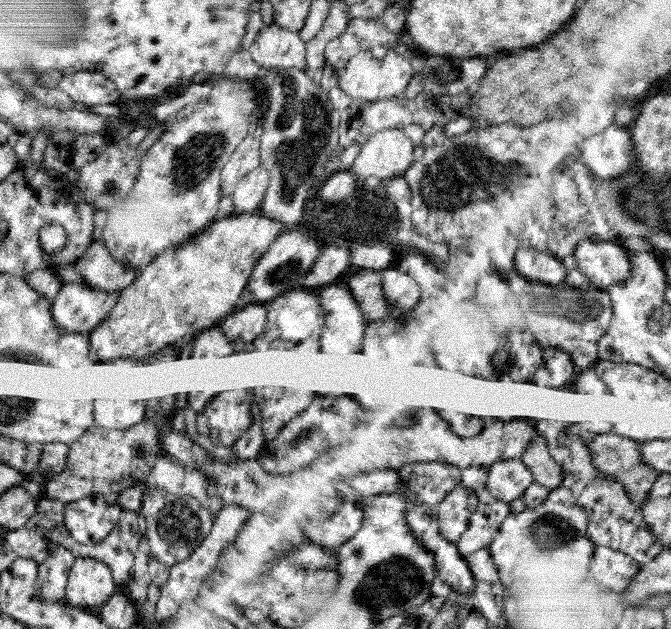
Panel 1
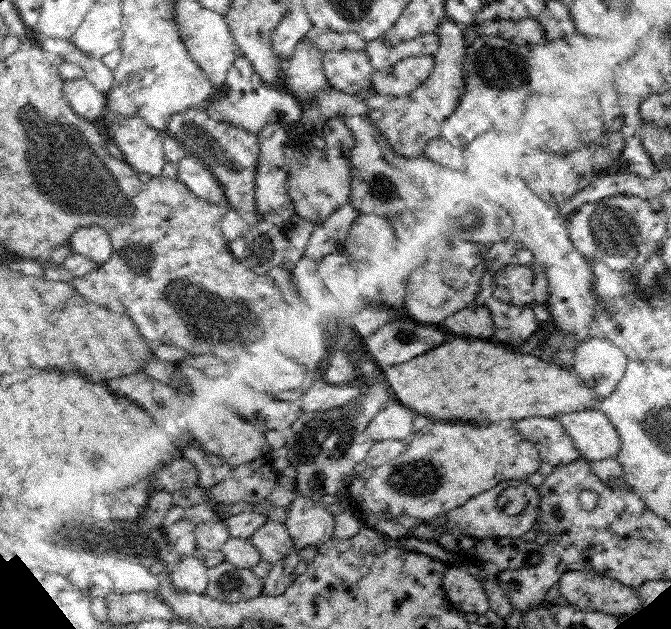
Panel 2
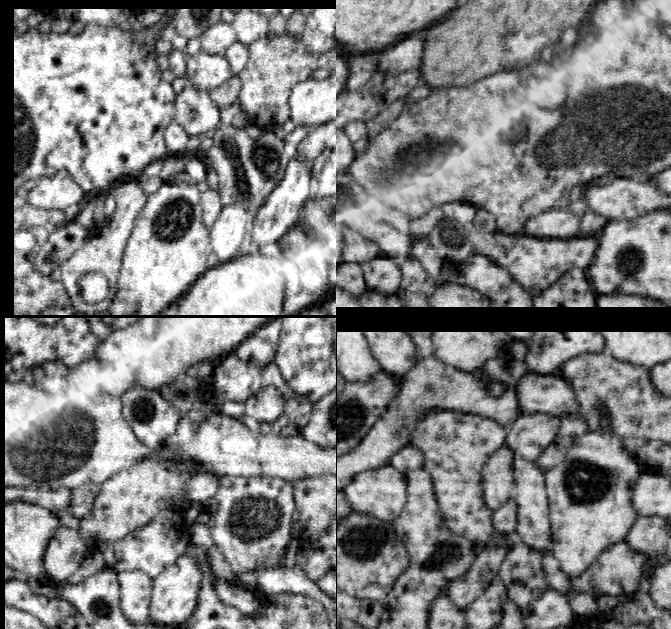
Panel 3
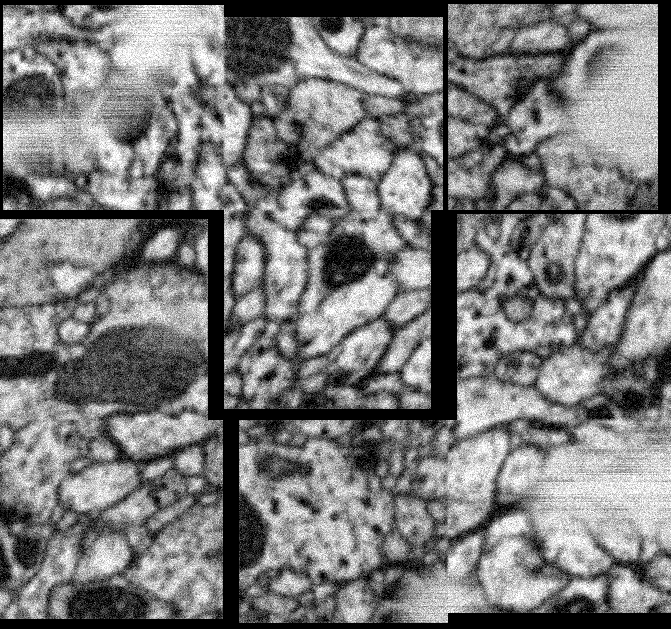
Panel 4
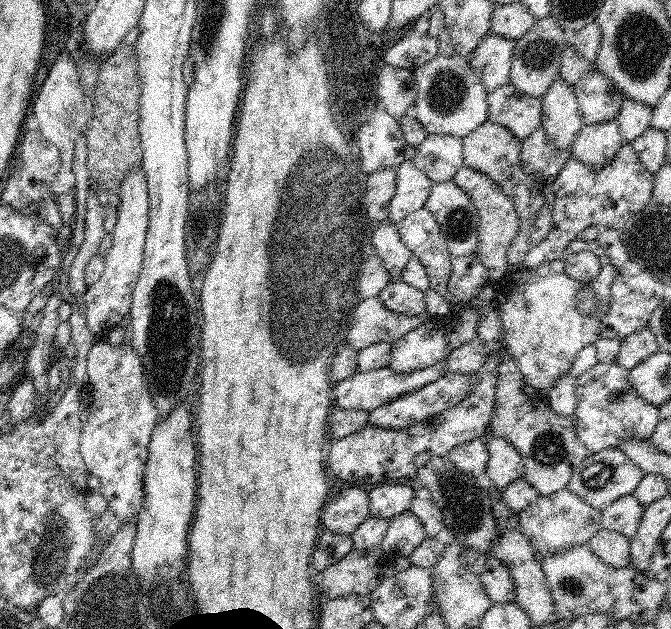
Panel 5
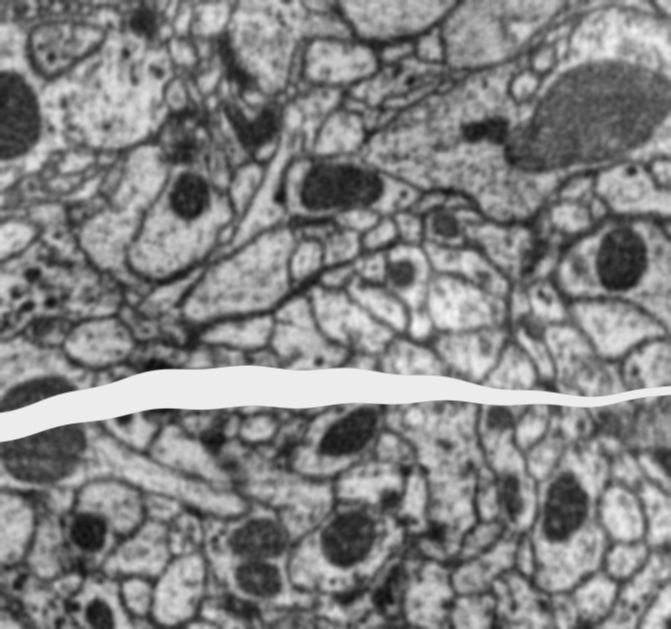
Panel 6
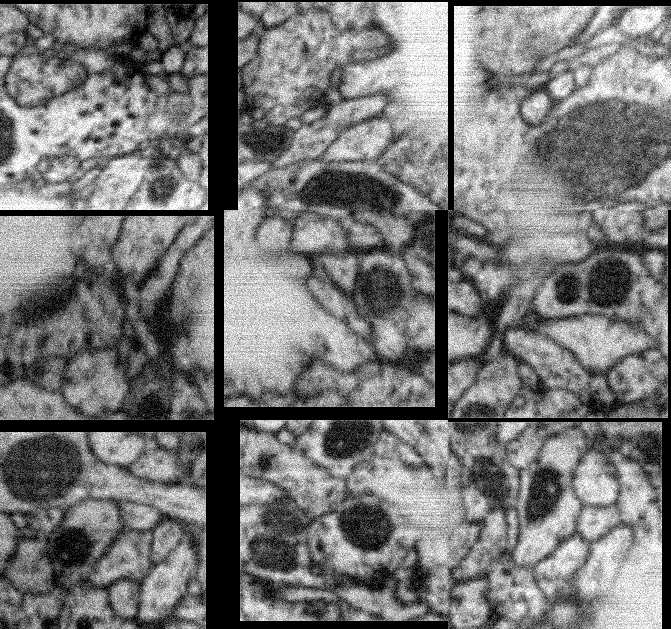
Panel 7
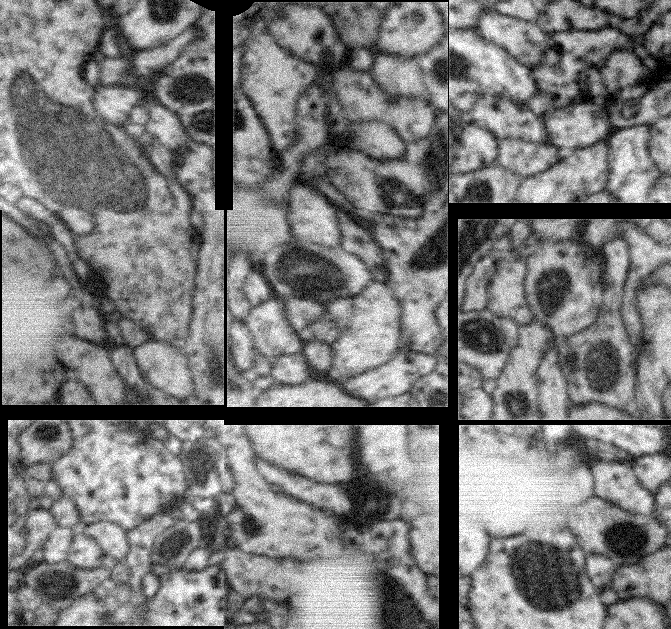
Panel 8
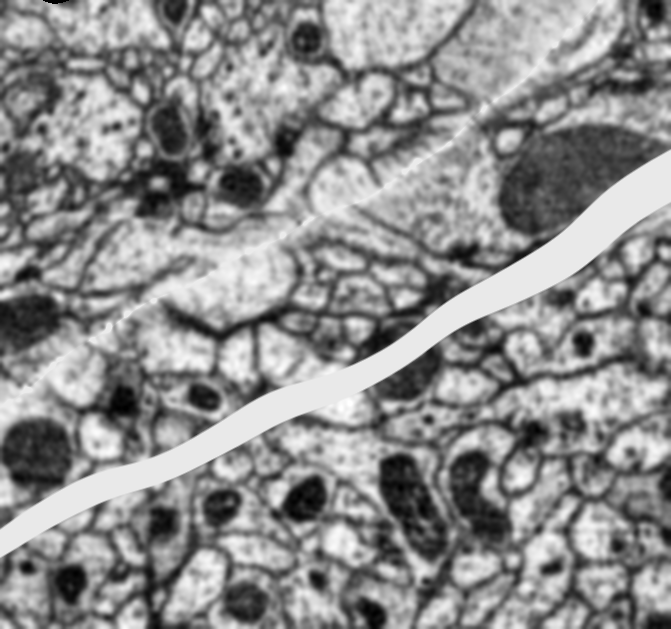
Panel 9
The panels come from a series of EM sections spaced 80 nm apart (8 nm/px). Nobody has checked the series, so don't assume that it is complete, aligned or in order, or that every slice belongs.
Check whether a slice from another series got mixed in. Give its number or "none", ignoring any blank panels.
5

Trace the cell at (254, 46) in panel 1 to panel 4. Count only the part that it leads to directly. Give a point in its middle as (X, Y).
(413, 523)

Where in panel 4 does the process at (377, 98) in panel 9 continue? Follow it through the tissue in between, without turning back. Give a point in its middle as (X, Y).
(100, 486)

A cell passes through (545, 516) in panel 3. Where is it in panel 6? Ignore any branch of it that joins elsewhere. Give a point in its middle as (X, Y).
(498, 413)

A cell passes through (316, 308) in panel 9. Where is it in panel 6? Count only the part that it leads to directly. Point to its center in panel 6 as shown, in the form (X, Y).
(308, 257)

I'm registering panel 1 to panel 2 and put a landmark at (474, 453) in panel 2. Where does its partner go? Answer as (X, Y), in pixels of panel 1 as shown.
(169, 209)

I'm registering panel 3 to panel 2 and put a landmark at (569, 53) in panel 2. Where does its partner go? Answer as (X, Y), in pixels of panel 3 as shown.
(416, 618)

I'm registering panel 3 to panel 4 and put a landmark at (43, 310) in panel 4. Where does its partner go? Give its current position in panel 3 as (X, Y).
(499, 81)

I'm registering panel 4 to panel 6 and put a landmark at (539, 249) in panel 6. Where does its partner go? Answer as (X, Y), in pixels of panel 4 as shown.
(523, 74)

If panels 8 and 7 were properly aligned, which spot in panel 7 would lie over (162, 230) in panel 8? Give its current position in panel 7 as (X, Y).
(480, 189)

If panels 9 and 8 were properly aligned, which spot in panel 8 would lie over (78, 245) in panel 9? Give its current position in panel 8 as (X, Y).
(287, 581)

